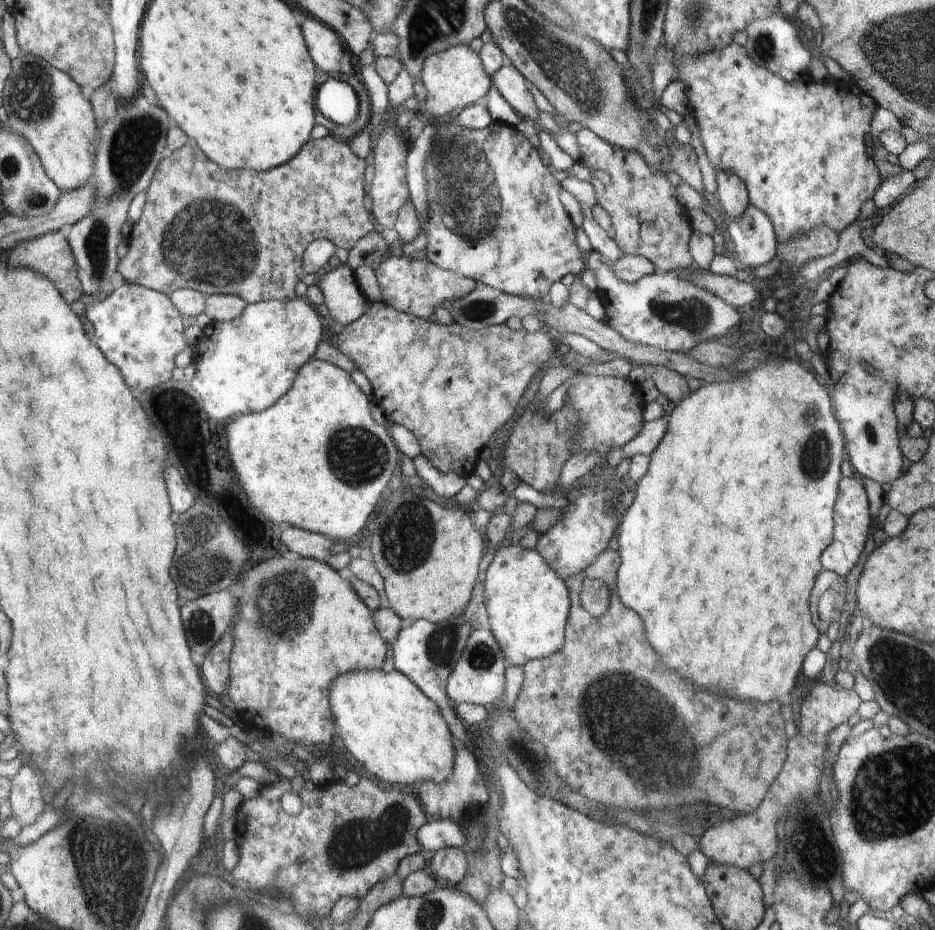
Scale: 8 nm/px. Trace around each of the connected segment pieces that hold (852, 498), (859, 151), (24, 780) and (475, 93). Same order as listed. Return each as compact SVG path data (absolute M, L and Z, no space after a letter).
M842 476L839 482L838 494L836 508L834 508L836 518L834 518L833 542L828 546L826 554L822 556L822 566L830 572L845 577L858 562L858 558L864 550L872 520L868 508L868 497L859 476Z
M732 43L720 51L706 53L696 61L682 61L677 58L672 49L668 46L662 46L655 55L653 91L656 90L658 94L662 93L664 88L673 80L678 80L685 86L686 96L689 100L689 110L700 129L701 139L711 164L721 171L732 171L746 185L749 204L757 206L770 216L773 220L778 242L799 237L802 233L807 233L811 228L818 225L828 225L837 233L842 232L844 228L858 218L860 206L864 204L865 200L873 196L882 182L866 144L866 140L870 138L872 110L860 103L859 96L849 93L846 89L840 90L836 84L815 83L809 77L803 78L804 82L800 82L800 80L798 82L784 82L780 76L768 72L766 68L754 66L752 62L753 60L747 55L745 48L737 43Z
M22 764L18 774L11 780L9 794L11 814L22 828L29 827L42 816L45 805L42 799L42 792L34 770L28 765Z
M456 45L444 52L427 56L420 77L426 88L425 110L438 118L448 116L456 108L465 109L470 105L483 102L492 84L481 63L481 58L478 58L478 54L472 52L468 45Z

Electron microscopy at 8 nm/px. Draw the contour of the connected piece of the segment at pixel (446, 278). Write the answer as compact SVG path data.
M391 252L374 267L374 272L380 290L383 292L382 301L399 311L406 311L408 314L423 319L432 319L433 310L438 305L465 297L468 293L472 293L478 285L474 279L443 269L428 259L419 260L401 252Z

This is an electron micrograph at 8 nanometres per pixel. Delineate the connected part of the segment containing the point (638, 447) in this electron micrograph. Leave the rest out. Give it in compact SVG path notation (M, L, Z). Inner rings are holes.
M664 415L662 418L646 421L646 424L642 426L642 432L623 446L622 458L631 457L635 454L651 455L665 437L667 418L668 416Z

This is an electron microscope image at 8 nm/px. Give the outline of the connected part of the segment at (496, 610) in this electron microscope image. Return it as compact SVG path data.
M516 540L511 546L493 549L490 566L484 579L484 604L488 612L488 630L497 639L502 654L512 667L522 667L528 661L544 658L558 652L565 640L566 618L568 618L568 592L565 582L552 567L538 554L536 549L523 548Z

